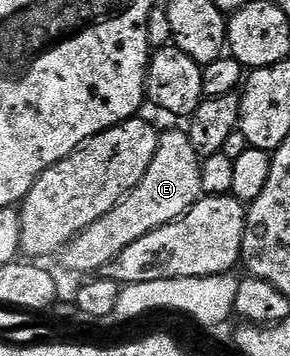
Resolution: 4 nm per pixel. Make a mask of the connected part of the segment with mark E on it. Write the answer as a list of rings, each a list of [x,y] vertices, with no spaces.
[[[163,131],[158,137],[156,154],[152,158],[152,166],[148,166],[148,174],[140,178],[138,185],[123,196],[111,212],[92,222],[92,226],[88,226],[62,249],[60,259],[63,266],[70,272],[101,273],[102,268],[108,266],[112,258],[128,250],[136,238],[144,238],[144,234],[180,219],[204,195],[200,186],[201,165],[202,160],[196,150],[192,150],[192,142],[185,131]]]

